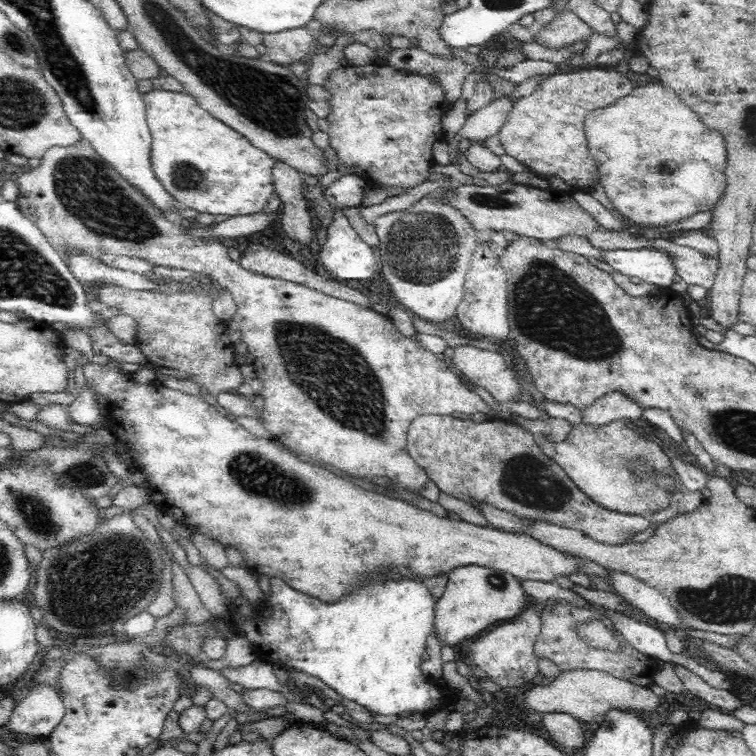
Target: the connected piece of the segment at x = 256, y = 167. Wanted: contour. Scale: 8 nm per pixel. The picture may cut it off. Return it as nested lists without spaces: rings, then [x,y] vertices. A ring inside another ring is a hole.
[[[152,89],[151,91],[143,94],[143,103],[145,104],[145,121],[151,136],[151,145],[149,146],[148,160],[150,170],[156,178],[156,183],[162,186],[162,190],[170,199],[173,199],[177,206],[184,209],[190,208],[198,214],[209,215],[210,217],[226,215],[227,217],[252,217],[258,215],[264,209],[271,196],[275,194],[273,184],[273,170],[276,164],[275,160],[272,160],[268,155],[263,154],[257,148],[254,148],[246,139],[242,136],[238,136],[237,132],[234,132],[232,128],[226,128],[222,122],[214,120],[213,116],[210,116],[209,112],[206,112],[203,108],[198,106],[198,103],[186,92],[184,94],[176,94],[174,92],[166,92],[164,90]]]

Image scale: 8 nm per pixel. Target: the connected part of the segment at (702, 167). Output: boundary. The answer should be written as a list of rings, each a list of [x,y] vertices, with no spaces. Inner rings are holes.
[[[660,82],[641,84],[614,104],[589,112],[582,130],[591,157],[596,161],[606,198],[634,224],[658,230],[686,220],[690,214],[712,212],[723,200],[727,188],[724,137],[708,128],[677,92]],[[664,166],[674,166],[674,170],[664,174]]]

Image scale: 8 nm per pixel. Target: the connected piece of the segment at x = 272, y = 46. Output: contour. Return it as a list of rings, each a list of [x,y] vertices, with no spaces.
[[[295,28],[276,34],[264,34],[267,60],[282,68],[288,68],[295,60],[302,60],[308,50],[316,45],[311,32],[305,28]]]

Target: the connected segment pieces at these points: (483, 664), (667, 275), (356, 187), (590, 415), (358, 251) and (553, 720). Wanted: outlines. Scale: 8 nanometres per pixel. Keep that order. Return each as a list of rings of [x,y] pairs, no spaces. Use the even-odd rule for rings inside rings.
[[[526,605],[516,616],[507,623],[496,626],[486,636],[479,637],[469,646],[468,657],[487,678],[507,690],[523,691],[532,684],[538,674],[537,661],[532,654],[532,645],[541,633],[541,614],[539,606]]]
[[[613,251],[602,252],[600,261],[614,272],[640,278],[646,284],[659,287],[670,287],[674,271],[670,263],[660,253]]]
[[[358,172],[342,173],[342,176],[324,191],[324,198],[338,210],[353,208],[362,203],[368,179]]]
[[[622,391],[604,393],[583,411],[583,420],[598,426],[614,421],[642,417],[642,408],[632,397]]]
[[[339,213],[325,224],[326,240],[317,247],[320,260],[338,280],[372,280],[378,273],[372,248]]]
[[[545,713],[542,717],[544,730],[550,735],[550,740],[564,748],[564,750],[578,750],[584,746],[586,738],[584,738],[584,732],[580,728],[578,719],[575,719],[573,716],[570,716],[568,713]]]

